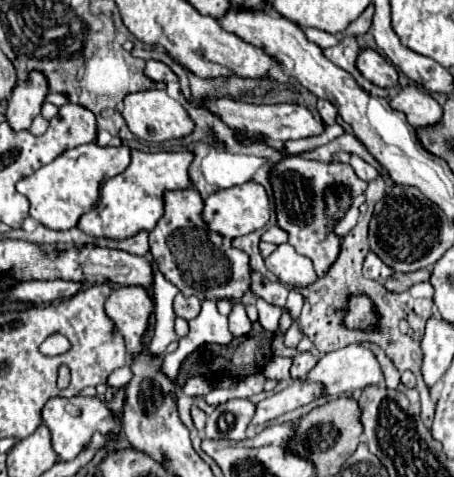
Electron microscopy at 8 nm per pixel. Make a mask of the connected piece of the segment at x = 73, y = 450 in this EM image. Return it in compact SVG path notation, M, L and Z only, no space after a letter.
M54 397L50 399L42 409L42 421L50 429L52 435L52 449L62 461L72 461L84 447L86 441L94 433L106 433L106 429L114 429L114 417L110 417L110 409L106 409L106 403L98 397Z

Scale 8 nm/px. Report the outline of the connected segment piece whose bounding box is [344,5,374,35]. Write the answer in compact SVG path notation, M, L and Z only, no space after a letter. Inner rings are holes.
M368 5L368 7L362 11L362 15L346 27L344 35L364 35L364 33L370 29L370 17L372 17L372 15L374 15L374 5Z

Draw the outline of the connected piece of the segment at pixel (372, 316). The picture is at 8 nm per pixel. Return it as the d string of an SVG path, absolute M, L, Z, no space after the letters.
M350 297L346 325L352 329L374 329L374 321L378 321L378 313L370 305L368 297Z

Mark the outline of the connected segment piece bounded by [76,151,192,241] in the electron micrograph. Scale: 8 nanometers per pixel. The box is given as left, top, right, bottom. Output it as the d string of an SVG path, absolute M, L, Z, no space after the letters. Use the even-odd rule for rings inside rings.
M132 151L130 165L102 185L96 207L84 213L76 227L90 237L104 237L114 241L128 239L140 231L152 231L158 219L164 215L162 193L170 189L190 187L190 179L188 179L190 163L192 163L192 153L188 151L180 151L180 153Z

